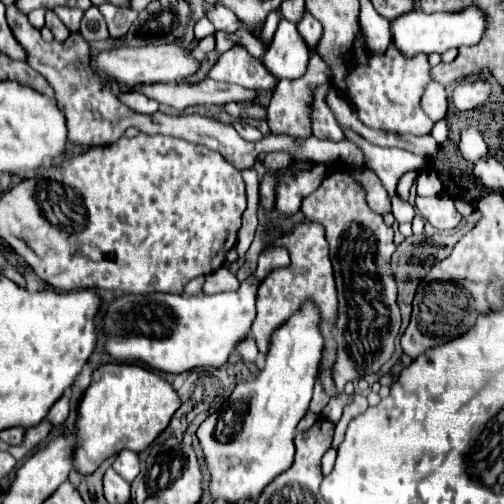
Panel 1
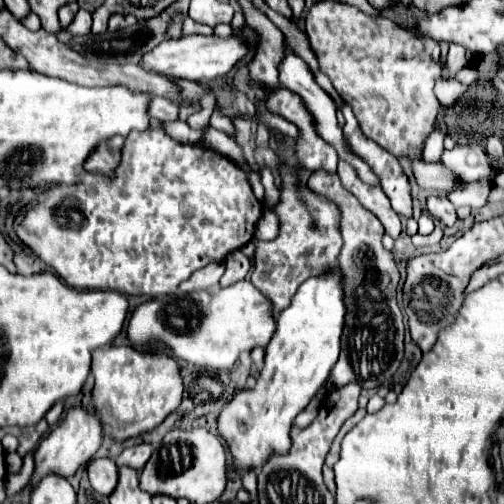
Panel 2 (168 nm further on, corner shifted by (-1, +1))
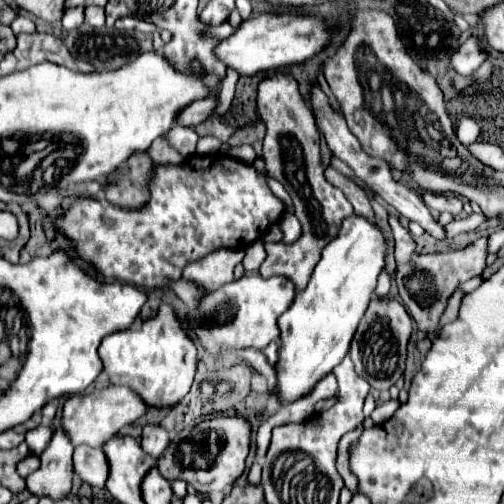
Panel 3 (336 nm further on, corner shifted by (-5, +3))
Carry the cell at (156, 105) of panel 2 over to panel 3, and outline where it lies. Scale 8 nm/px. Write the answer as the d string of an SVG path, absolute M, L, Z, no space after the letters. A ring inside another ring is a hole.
M203 99L203 101L195 101L189 107L185 107L179 117L177 117L177 125L185 125L185 127L195 127L199 123L203 123L207 117L211 117L215 113L219 105L219 99Z

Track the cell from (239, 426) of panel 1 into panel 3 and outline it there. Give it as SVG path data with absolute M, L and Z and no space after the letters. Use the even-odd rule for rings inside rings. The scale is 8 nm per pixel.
M355 213L343 221L337 237L323 249L309 285L297 293L291 307L279 317L283 343L277 361L277 397L281 403L293 403L309 395L317 381L341 363L377 287L377 277L387 265L387 249L389 237L385 231Z

